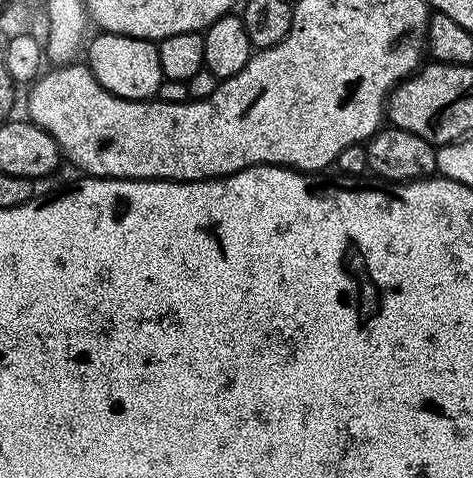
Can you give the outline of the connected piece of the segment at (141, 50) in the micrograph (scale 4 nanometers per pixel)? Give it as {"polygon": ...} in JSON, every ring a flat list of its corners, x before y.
{"polygon":[[101,31,93,40,91,39,87,43,87,66,89,72,99,81,99,85,103,85,103,89,118,95,120,99,149,101,156,96,153,94,160,89,165,74,159,65,159,49,154,40,116,35,110,31]]}

